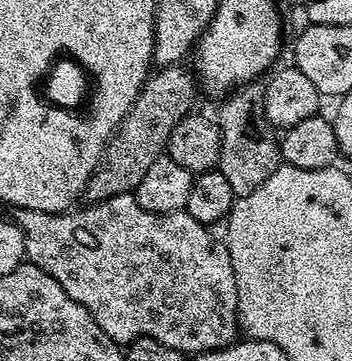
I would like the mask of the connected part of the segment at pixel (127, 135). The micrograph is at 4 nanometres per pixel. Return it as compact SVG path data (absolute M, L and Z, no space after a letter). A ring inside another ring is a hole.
M181 65L163 67L154 70L146 79L133 107L123 116L106 144L103 162L86 183L83 194L86 204L102 203L111 197L136 192L147 169L155 165L159 156L166 154L165 146L171 137L171 129L194 110L195 75L192 70L184 71L183 68Z

